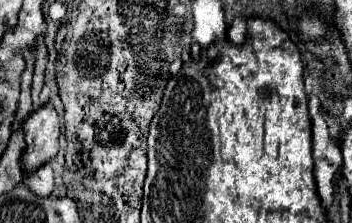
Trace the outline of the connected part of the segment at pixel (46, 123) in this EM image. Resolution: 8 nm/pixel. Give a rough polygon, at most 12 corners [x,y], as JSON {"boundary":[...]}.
{"boundary":[[53,103],[23,123],[25,169],[59,151],[61,121]]}

